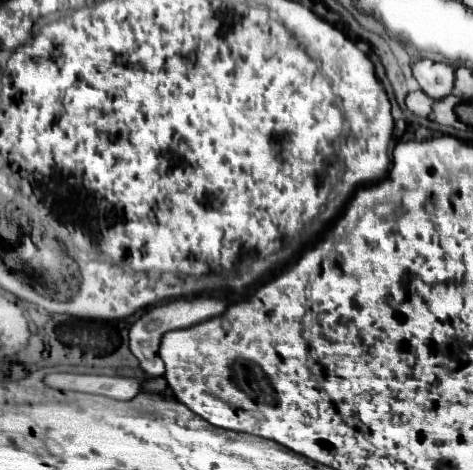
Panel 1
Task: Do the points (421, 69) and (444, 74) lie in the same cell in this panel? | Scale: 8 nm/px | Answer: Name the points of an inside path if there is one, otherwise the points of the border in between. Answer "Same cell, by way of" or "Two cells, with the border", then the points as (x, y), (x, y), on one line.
Same cell, by way of (433, 71)

